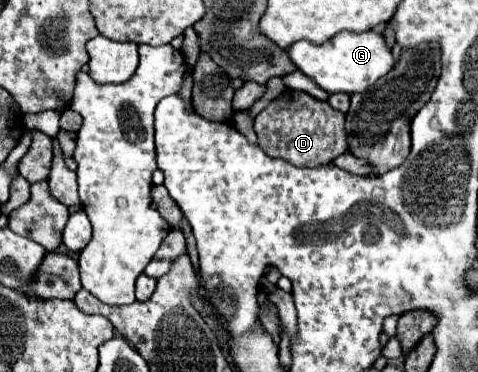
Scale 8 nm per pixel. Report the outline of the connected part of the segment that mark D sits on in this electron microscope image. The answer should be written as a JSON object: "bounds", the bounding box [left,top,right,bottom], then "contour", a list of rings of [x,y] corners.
{"bounds":[255,89,349,167],"contour":[[[293,89],[283,91],[255,117],[255,133],[259,147],[269,157],[285,159],[297,167],[329,165],[349,149],[345,139],[345,115],[333,111],[327,101],[319,101],[303,91]]]}

